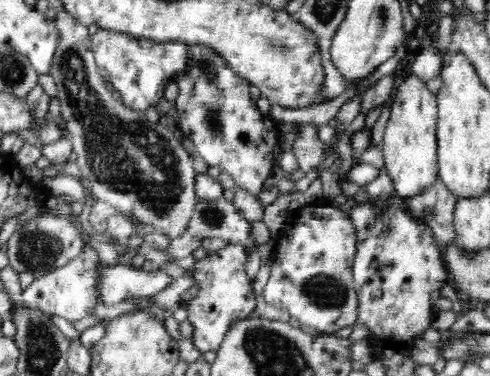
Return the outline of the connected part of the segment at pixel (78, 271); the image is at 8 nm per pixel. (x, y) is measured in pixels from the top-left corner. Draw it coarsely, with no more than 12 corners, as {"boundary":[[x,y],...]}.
{"boundary":[[98,252],[34,279],[23,305],[72,325],[99,301]]}

